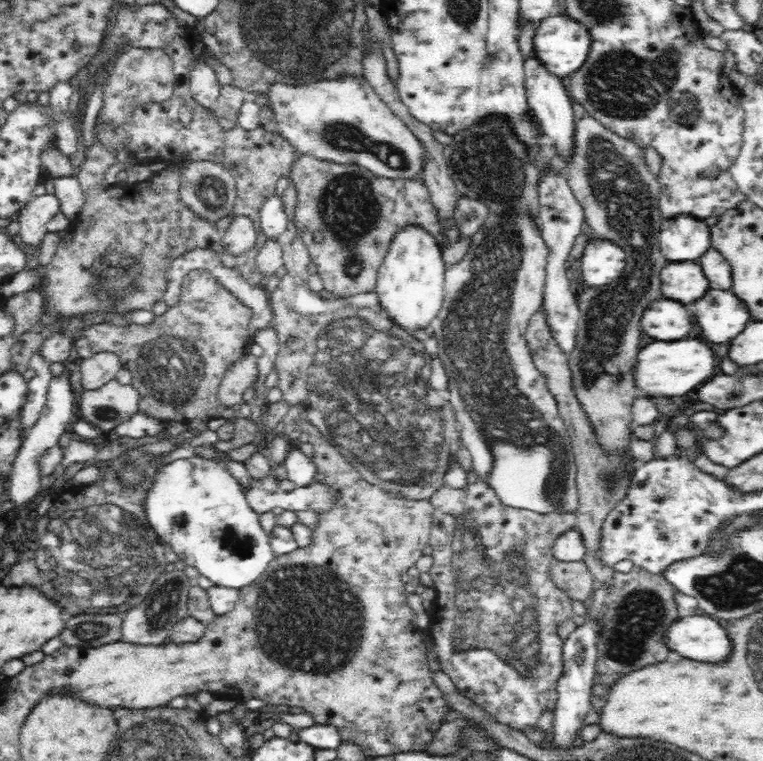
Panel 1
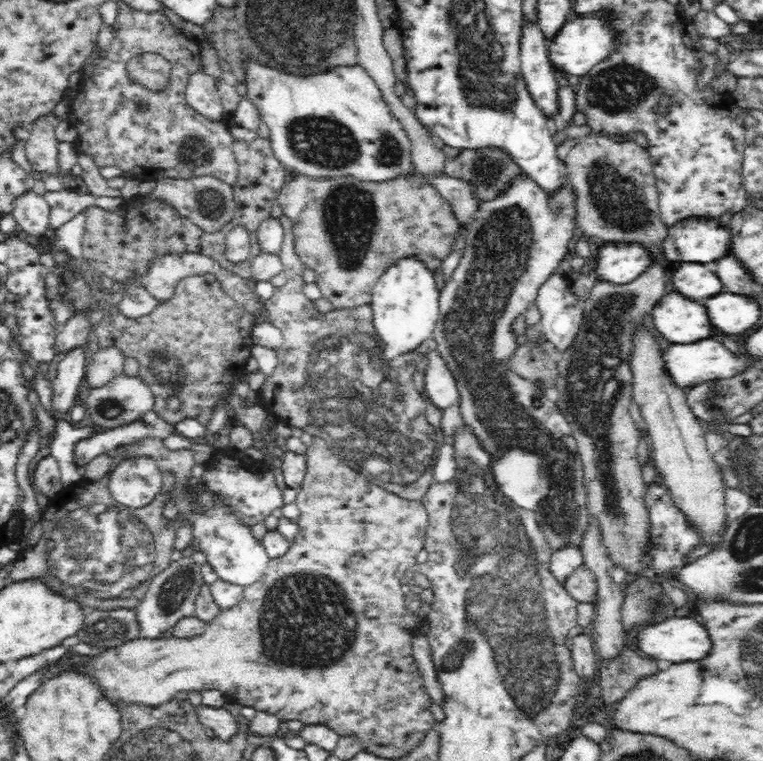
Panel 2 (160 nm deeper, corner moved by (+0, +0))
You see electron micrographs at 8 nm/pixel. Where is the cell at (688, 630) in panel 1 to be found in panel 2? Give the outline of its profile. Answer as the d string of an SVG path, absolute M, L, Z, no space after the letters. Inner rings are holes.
M698 616L672 618L641 632L639 648L662 662L702 660L712 652L709 629Z

